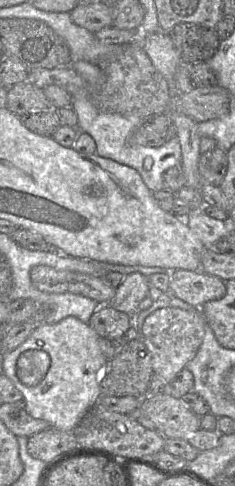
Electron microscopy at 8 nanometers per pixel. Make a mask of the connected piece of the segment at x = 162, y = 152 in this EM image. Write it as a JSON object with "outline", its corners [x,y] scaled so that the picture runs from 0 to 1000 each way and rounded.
{"outline":[[[311,204],[302,220],[328,235],[328,265],[387,278],[404,288],[413,319],[570,346],[643,395],[702,391],[698,354],[770,335],[770,298],[753,282],[681,302],[604,300],[574,290],[570,276],[638,243],[447,233],[426,228],[379,204]]]}

